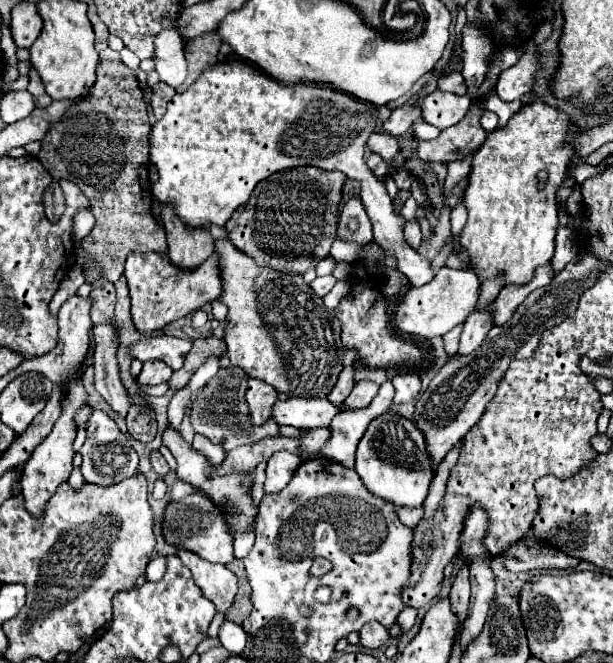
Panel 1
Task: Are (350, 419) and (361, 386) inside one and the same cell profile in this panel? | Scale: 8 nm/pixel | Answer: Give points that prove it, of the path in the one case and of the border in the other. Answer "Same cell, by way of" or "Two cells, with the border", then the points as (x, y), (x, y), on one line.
Two cells, with the border (344, 407), (348, 409), (364, 409), (364, 407), (368, 407), (368, 405), (372, 404), (374, 397), (376, 397), (376, 395), (378, 394), (379, 386)

